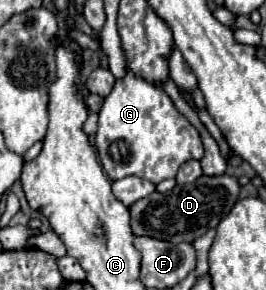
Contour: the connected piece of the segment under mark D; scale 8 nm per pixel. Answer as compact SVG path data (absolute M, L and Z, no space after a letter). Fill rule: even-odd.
M231 175L199 177L187 185L175 185L167 193L151 193L129 207L131 231L137 237L153 237L169 243L193 243L207 229L217 227L219 221L231 211L239 195L239 183Z

